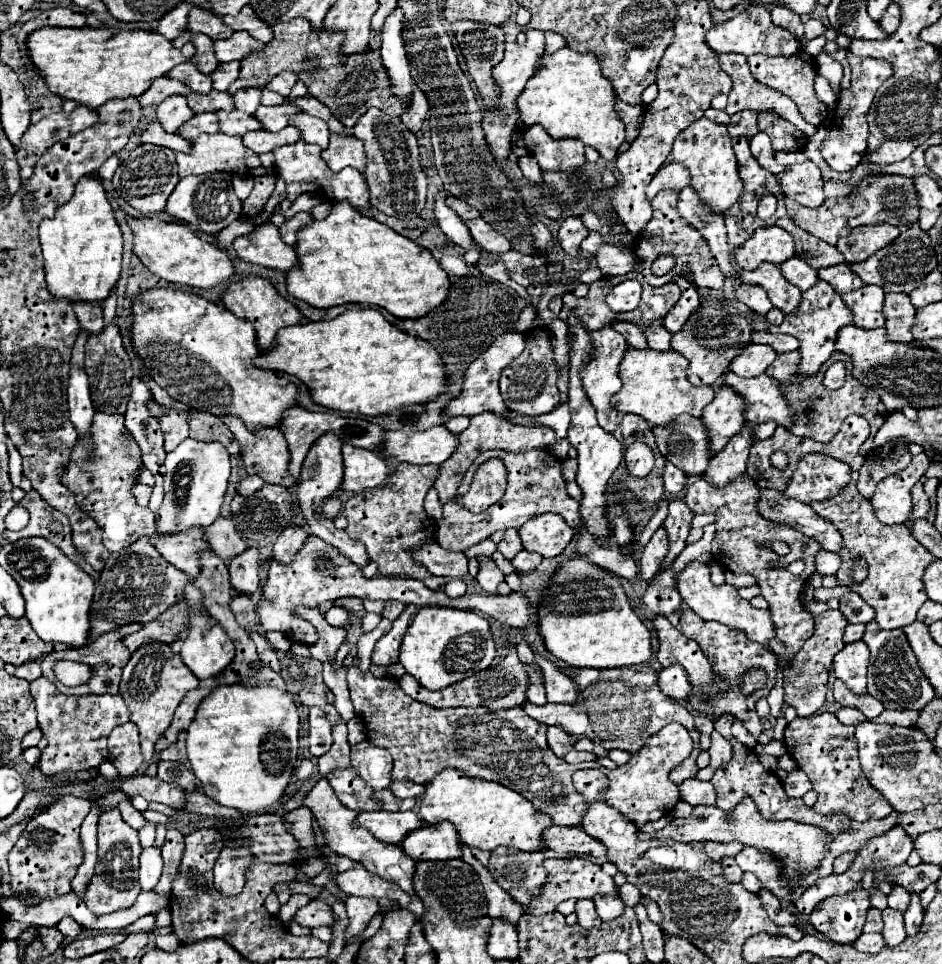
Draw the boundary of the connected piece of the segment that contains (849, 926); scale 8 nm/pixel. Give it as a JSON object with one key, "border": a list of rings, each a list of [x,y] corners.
{"border":[[[860,888],[852,894],[826,898],[820,902],[810,916],[810,924],[832,942],[854,944],[854,940],[862,934],[868,908],[868,894],[864,888]]]}

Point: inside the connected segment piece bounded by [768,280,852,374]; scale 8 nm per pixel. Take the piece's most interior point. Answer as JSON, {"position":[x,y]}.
{"position":[822,312]}

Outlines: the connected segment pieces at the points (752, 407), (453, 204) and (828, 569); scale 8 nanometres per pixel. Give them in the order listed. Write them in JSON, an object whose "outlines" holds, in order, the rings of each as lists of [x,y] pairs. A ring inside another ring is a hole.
{"outlines":[[[[726,372],[724,374],[724,382],[728,386],[732,386],[738,394],[742,394],[746,398],[746,420],[752,422],[752,424],[762,424],[762,422],[776,422],[780,426],[786,426],[790,428],[792,422],[794,422],[794,414],[792,414],[792,408],[790,408],[790,402],[784,398],[782,394],[782,384],[774,378],[770,378],[768,374],[760,374],[760,376],[754,376],[754,378],[740,378],[736,376],[734,372]]],[[[454,196],[446,198],[446,206],[450,206],[460,216],[462,222],[468,222],[468,220],[474,220],[474,218],[480,216],[480,212],[476,208],[472,208],[470,204],[466,204],[466,202],[462,202],[460,198],[454,198]]],[[[822,550],[816,556],[816,572],[822,574],[822,576],[836,576],[836,572],[840,570],[840,566],[842,566],[842,558],[838,554]]]]}

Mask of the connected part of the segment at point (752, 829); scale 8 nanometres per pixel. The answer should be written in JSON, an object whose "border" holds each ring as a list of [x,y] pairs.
{"border":[[[744,798],[730,812],[724,812],[718,806],[694,806],[688,818],[674,818],[662,830],[658,830],[652,838],[680,840],[680,842],[734,842],[736,840],[736,842],[742,842],[744,846],[758,848],[764,854],[772,854],[780,862],[782,876],[786,880],[804,878],[810,872],[816,872],[832,844],[832,834],[818,826],[800,824],[792,820],[772,822],[762,818],[756,804],[752,804],[752,798]]]}

